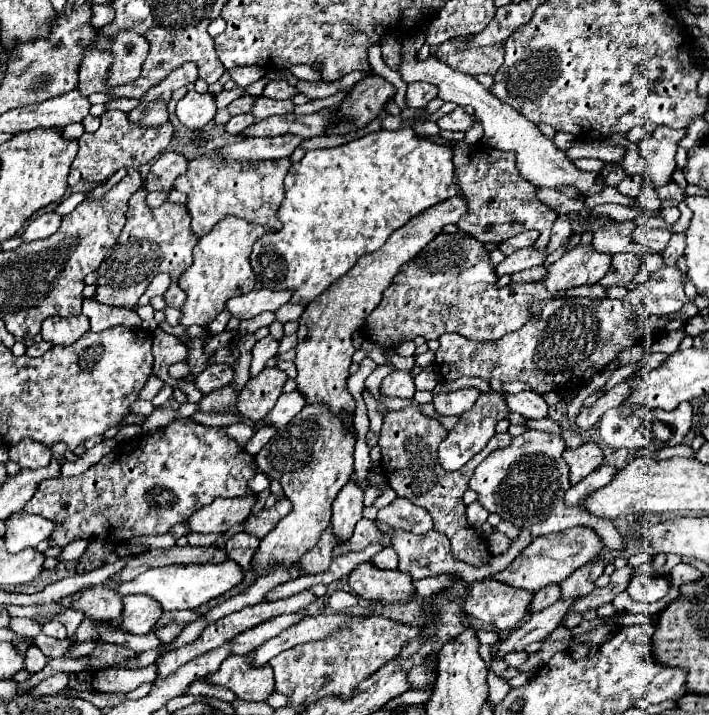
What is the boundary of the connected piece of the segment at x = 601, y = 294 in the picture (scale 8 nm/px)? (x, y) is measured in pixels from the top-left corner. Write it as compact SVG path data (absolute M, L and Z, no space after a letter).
M596 284L596 286L582 286L582 288L574 288L574 290L568 290L566 296L586 296L586 298L594 298L594 300L602 300L602 298L608 298L606 294L606 288Z

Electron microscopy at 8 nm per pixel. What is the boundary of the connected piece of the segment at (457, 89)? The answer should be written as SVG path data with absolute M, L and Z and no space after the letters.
M414 32L410 36L404 38L402 42L402 64L398 68L398 72L402 74L404 82L430 82L434 86L438 86L438 96L446 102L454 102L458 106L472 106L476 112L476 118L482 122L484 126L484 136L482 142L490 148L498 148L498 150L514 150L516 152L516 160L518 160L518 170L520 174L534 186L546 186L546 188L554 188L554 184L570 184L576 186L584 196L600 192L604 188L604 180L600 174L594 172L582 172L578 170L566 156L562 150L556 148L556 144L542 136L542 132L538 130L538 126L526 118L522 118L522 114L518 114L512 106L506 106L506 102L494 98L494 94L490 94L474 76L462 74L452 70L450 66L442 64L436 58L428 58L424 62L416 62L414 56L421 48L421 43L425 43L425 36L422 32Z

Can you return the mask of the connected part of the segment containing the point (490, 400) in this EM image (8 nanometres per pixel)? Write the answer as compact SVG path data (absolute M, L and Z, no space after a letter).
M492 392L492 394L480 394L478 402L474 404L472 410L464 412L460 416L460 422L456 428L452 428L446 436L446 440L440 442L440 448L438 448L438 460L440 464L446 468L446 470L458 470L460 466L464 466L474 454L478 454L486 444L488 440L496 434L494 428L498 424L498 420L506 418L506 402L502 398L502 394L498 392Z

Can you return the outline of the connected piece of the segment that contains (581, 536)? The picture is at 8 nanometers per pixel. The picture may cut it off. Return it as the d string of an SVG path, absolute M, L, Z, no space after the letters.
M582 526L570 528L570 530L564 530L564 532L558 532L558 534L548 534L548 536L534 538L532 544L526 550L522 550L522 554L506 570L498 572L492 578L500 580L500 582L506 582L510 586L516 586L516 588L538 592L542 586L558 584L564 578L568 578L576 568L584 566L594 556L598 556L600 550L602 550L602 540L592 528L582 528Z

